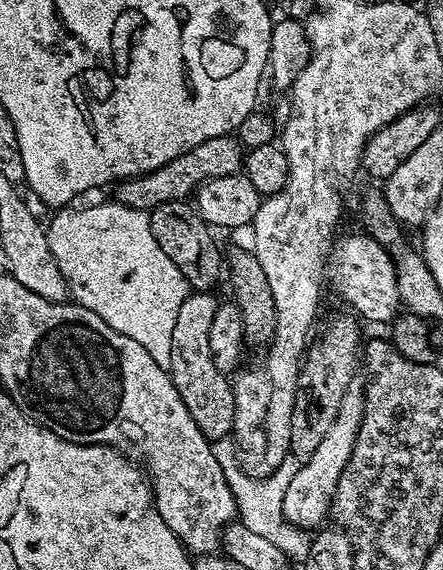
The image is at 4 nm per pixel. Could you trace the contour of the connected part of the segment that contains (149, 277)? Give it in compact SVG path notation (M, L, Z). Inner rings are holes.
M117 202L111 204L94 204L91 208L63 206L53 213L46 228L48 246L64 274L66 287L73 303L92 310L120 334L136 338L160 367L169 369L172 358L172 326L180 306L188 295L188 285L168 255L164 254L150 229L150 212L141 208L129 208Z

